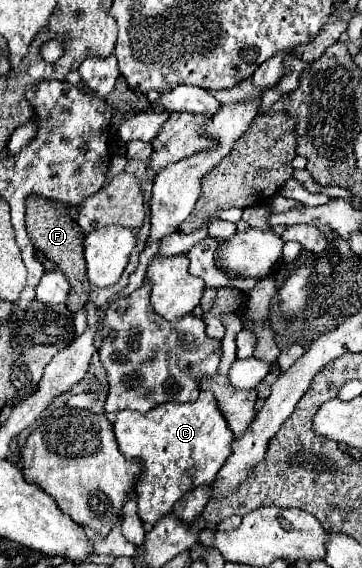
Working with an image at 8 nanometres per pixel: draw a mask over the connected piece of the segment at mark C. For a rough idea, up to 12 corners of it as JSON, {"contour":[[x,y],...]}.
{"contour":[[210,391],[120,411],[122,455],[142,463],[138,517],[156,523],[232,453]]}

